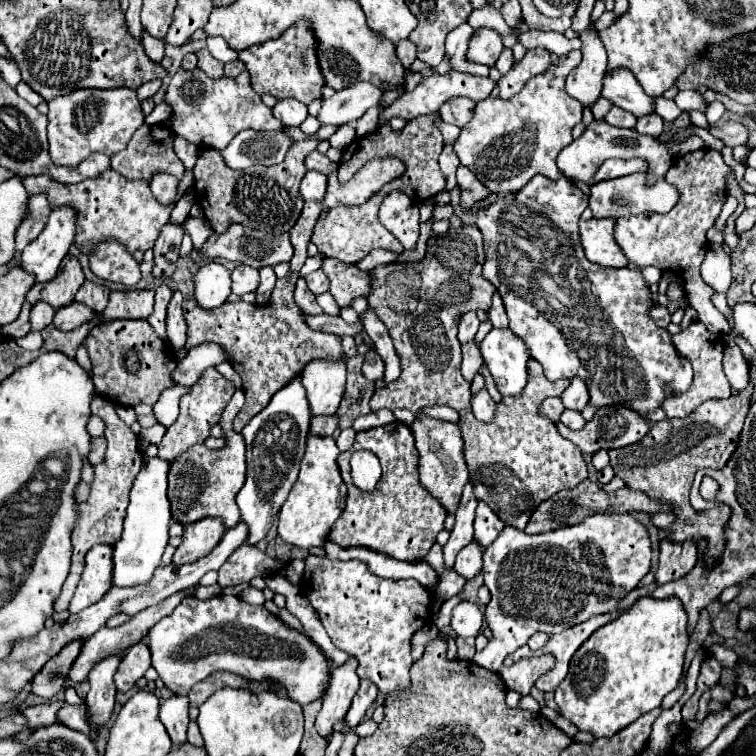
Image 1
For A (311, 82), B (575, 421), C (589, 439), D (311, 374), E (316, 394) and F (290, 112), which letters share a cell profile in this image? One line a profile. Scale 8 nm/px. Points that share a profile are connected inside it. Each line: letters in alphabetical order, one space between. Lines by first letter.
A
B
C
D E
F

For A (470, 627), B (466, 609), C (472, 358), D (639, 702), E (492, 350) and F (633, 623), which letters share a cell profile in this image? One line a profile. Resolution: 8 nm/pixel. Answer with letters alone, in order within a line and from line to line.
A B
C
D F
E

